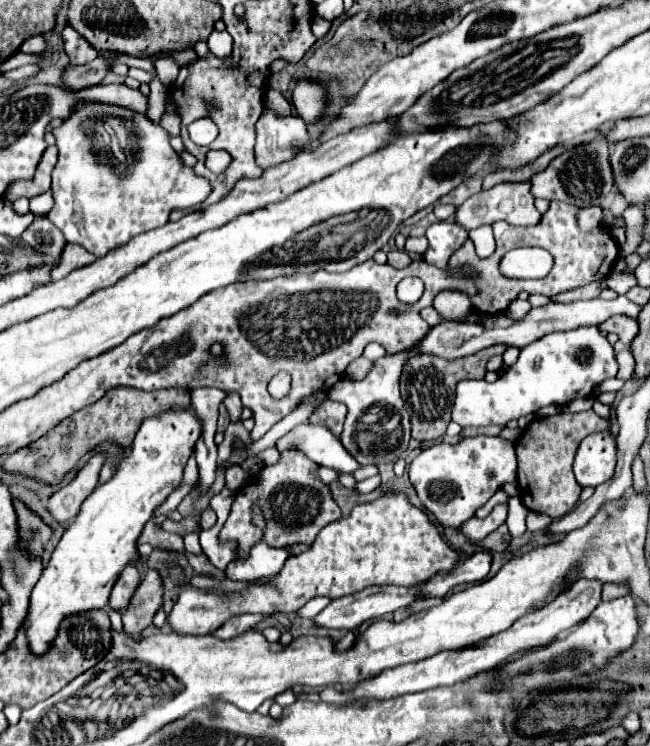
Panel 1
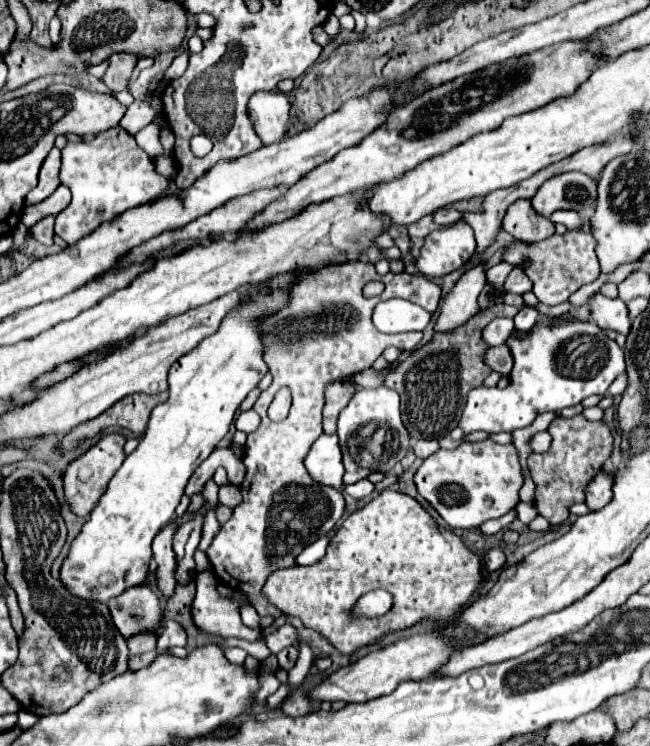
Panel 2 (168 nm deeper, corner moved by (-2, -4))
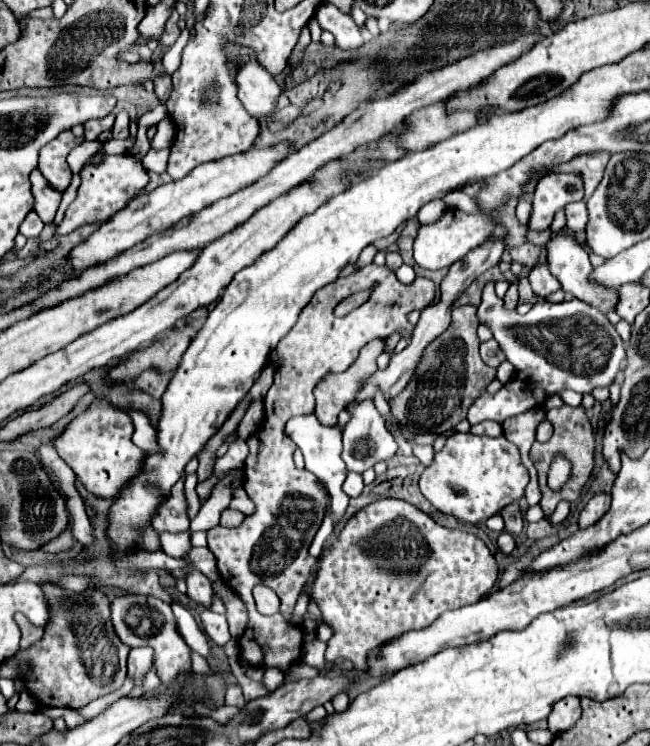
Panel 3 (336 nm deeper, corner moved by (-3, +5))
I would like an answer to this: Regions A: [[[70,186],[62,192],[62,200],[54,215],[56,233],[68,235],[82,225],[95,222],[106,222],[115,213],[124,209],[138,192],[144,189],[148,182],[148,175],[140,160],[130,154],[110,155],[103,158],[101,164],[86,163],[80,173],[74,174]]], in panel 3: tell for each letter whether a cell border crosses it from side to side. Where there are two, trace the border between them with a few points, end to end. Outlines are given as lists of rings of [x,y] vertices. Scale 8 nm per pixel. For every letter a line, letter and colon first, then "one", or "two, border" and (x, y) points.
A: two, border (80, 173), (81, 183), (77, 188), (75, 197), (65, 209), (57, 226)

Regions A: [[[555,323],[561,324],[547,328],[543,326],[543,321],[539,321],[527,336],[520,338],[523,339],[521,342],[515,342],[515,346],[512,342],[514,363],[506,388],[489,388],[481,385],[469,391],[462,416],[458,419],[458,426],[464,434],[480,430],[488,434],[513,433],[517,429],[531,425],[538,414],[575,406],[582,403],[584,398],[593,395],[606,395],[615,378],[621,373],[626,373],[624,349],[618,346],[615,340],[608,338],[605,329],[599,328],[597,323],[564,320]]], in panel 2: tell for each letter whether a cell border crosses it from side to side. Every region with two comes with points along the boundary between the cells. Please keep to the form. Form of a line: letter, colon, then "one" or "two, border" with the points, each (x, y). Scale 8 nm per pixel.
A: one

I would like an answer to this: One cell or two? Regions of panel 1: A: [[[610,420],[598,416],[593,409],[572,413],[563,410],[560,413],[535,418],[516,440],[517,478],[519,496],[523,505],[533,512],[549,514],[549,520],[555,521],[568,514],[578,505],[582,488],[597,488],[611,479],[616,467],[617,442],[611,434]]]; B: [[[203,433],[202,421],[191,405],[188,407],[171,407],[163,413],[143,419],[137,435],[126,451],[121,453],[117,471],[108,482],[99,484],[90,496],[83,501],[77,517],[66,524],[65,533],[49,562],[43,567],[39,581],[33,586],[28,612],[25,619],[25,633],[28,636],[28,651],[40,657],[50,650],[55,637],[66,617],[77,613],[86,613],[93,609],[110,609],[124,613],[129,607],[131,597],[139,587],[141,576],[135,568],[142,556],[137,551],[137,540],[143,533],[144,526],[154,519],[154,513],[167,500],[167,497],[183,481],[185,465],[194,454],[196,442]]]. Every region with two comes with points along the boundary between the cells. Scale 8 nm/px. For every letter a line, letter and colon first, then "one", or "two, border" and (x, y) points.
A: two, border (608, 431), (590, 433), (579, 443), (572, 469), (581, 488)
B: two, border (133, 565), (129, 564), (118, 575), (112, 585), (107, 600), (107, 607)

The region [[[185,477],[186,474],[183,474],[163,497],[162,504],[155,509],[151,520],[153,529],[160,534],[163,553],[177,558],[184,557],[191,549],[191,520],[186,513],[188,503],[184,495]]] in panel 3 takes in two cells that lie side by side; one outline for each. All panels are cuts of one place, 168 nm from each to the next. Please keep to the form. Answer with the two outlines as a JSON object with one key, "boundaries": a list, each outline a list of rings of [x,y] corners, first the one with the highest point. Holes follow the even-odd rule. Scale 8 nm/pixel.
{"boundaries":[[[[186,474],[180,477],[180,480],[163,497],[162,504],[155,509],[151,523],[158,534],[163,532],[178,534],[189,531],[191,520],[186,513],[188,503],[184,495],[185,477]]],[[[189,531],[178,534],[163,532],[159,536],[163,553],[167,553],[171,557],[184,557],[191,549],[191,534]]]]}

